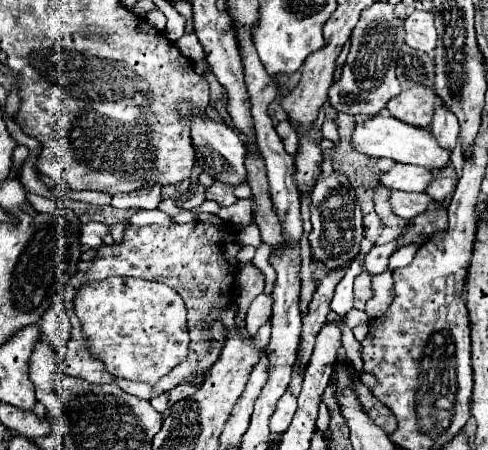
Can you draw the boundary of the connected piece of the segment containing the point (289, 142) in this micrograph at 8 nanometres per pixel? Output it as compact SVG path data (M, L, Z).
M288 122L278 124L278 126L276 126L276 132L278 132L278 136L280 136L282 142L284 142L284 150L294 156L296 150L298 150L298 134L296 134L296 130L292 128L292 124L288 124Z

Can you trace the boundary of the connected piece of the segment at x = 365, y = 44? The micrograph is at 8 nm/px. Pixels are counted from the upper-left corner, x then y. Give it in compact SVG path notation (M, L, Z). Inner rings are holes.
M374 2L370 8L362 10L356 28L350 38L350 54L342 68L340 80L336 80L328 90L328 100L332 108L344 114L366 114L374 116L386 108L386 104L396 98L402 88L396 78L396 58L404 44L404 20L394 14L394 6L388 2Z

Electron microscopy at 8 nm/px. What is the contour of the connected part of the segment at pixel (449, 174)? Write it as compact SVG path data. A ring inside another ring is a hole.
M444 166L442 170L436 170L434 172L434 180L428 184L426 194L432 200L444 202L452 194L452 190L456 188L456 182L458 182L458 176L456 176L454 168L452 166Z

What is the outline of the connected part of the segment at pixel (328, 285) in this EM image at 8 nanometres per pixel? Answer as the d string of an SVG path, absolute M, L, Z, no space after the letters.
M340 268L340 270L332 270L332 274L326 274L316 292L314 292L314 298L308 306L308 314L304 316L302 320L302 342L300 342L300 348L298 348L298 364L300 370L304 372L308 362L310 362L310 356L312 356L312 350L314 350L314 342L316 342L316 334L320 332L320 328L324 326L326 322L326 316L330 312L330 300L332 300L332 294L334 294L334 288L336 284L340 282L340 278L346 274L346 268Z

